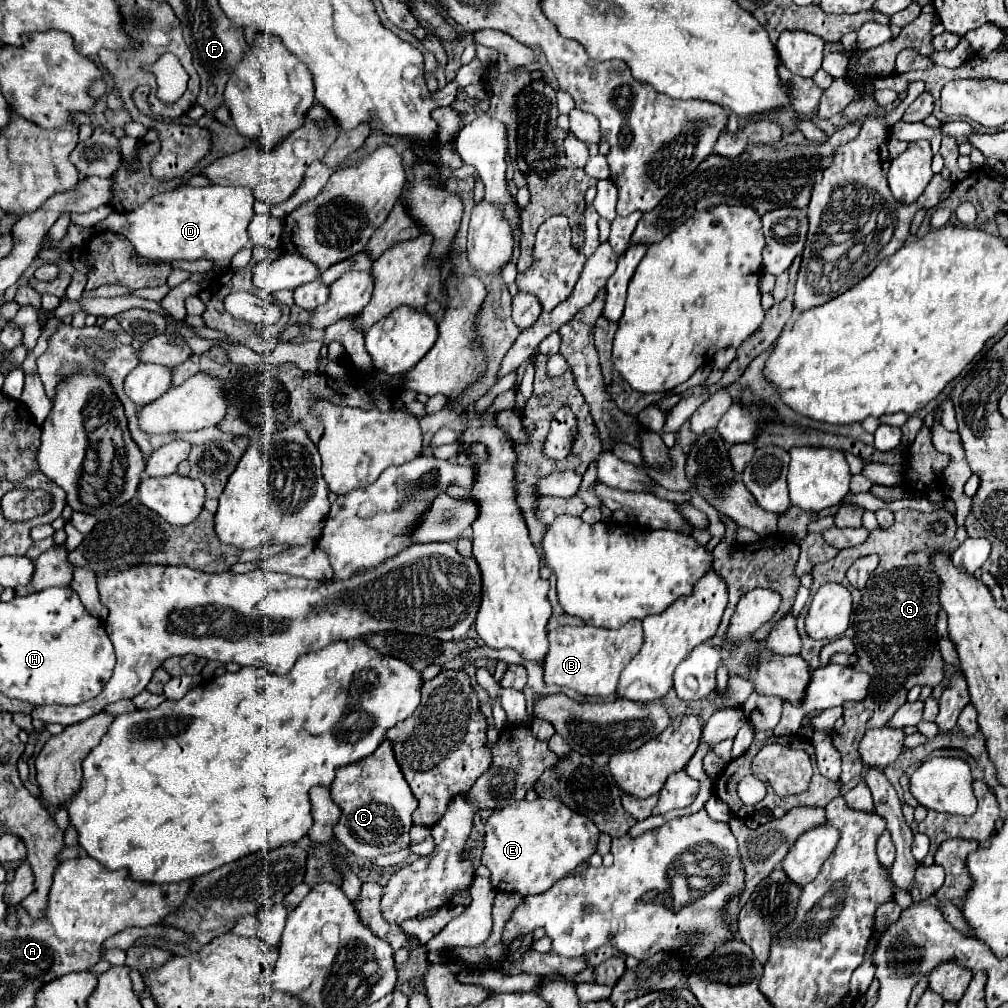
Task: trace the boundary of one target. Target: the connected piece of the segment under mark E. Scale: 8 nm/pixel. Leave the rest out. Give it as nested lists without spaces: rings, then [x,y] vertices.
[[[534,799],[534,801],[514,801],[502,809],[494,809],[492,815],[486,821],[486,835],[484,835],[484,853],[482,863],[490,869],[490,881],[494,889],[498,891],[516,891],[522,897],[538,895],[548,891],[558,879],[566,877],[578,863],[584,859],[590,859],[590,855],[596,851],[598,841],[598,829],[596,825],[584,817],[574,813],[570,807],[566,807],[558,799]]]

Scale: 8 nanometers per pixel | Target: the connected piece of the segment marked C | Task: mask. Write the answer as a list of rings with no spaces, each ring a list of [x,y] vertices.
[[[384,741],[376,753],[364,761],[340,767],[336,779],[330,785],[332,801],[342,809],[340,823],[336,825],[336,839],[358,857],[376,859],[386,853],[396,853],[410,845],[408,831],[412,827],[412,813],[416,809],[416,797],[408,789],[400,765],[392,751],[392,741]]]

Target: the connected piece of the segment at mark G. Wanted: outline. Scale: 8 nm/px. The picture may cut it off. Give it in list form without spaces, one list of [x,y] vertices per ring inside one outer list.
[[[938,511],[936,517],[932,517],[932,521],[942,521],[946,525],[946,533],[944,535],[924,533],[924,527],[910,527],[910,529],[890,531],[890,533],[872,531],[864,543],[838,551],[834,559],[818,565],[812,571],[814,587],[810,589],[810,593],[814,595],[818,587],[830,581],[848,585],[846,569],[854,563],[854,559],[872,553],[880,557],[880,563],[874,569],[872,579],[864,589],[856,591],[854,587],[848,585],[854,607],[852,607],[850,627],[842,635],[852,639],[856,645],[858,661],[852,665],[852,669],[868,673],[872,689],[868,689],[866,699],[844,703],[844,725],[832,733],[834,747],[842,755],[842,775],[840,775],[842,783],[860,777],[864,771],[858,753],[858,743],[866,733],[866,729],[888,723],[890,717],[898,711],[898,707],[904,705],[906,693],[912,685],[936,687],[942,685],[946,677],[944,659],[940,655],[938,637],[936,637],[936,619],[938,619],[938,611],[942,609],[938,601],[940,581],[932,569],[930,559],[934,557],[934,553],[936,555],[944,553],[946,557],[950,557],[960,543],[954,537],[956,521],[950,511]]]

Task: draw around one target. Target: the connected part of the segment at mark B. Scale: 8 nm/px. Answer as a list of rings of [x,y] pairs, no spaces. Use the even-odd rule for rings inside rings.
[[[632,619],[620,629],[604,627],[558,627],[548,633],[550,651],[544,659],[544,679],[560,687],[576,689],[586,697],[608,697],[616,693],[620,673],[644,643],[642,621]]]

